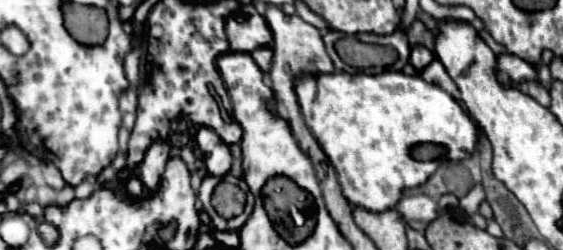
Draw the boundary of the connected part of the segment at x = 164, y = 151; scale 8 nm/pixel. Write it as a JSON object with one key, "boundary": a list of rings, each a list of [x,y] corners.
{"boundary":[[[154,143],[154,145],[150,145],[150,151],[146,151],[146,157],[138,167],[140,181],[144,183],[146,191],[152,193],[158,189],[158,183],[164,173],[168,157],[170,157],[170,145],[166,145],[166,143]]]}

